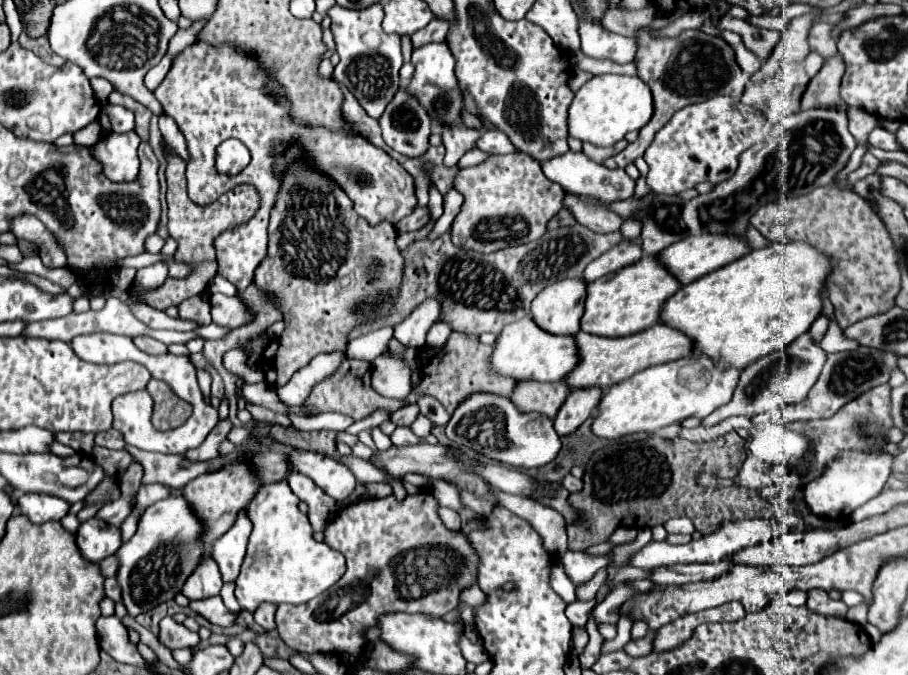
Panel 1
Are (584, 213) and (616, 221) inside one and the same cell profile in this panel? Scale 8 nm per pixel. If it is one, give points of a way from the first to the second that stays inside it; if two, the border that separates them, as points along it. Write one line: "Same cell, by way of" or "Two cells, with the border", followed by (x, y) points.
Same cell, by way of (600, 220)

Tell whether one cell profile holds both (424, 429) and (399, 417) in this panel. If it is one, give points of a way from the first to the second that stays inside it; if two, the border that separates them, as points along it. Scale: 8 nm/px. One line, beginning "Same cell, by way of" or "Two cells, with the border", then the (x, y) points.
Two cells, with the border (410, 427), (414, 423), (414, 420), (416, 420), (416, 418), (419, 416), (419, 413)

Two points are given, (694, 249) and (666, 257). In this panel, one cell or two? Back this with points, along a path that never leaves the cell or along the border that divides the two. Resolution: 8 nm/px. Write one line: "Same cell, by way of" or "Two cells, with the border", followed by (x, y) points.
Same cell, by way of (682, 261)

